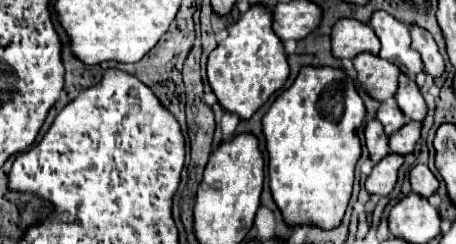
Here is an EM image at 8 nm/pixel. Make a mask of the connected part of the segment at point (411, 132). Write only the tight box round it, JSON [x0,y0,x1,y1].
[389,121,421,155]

